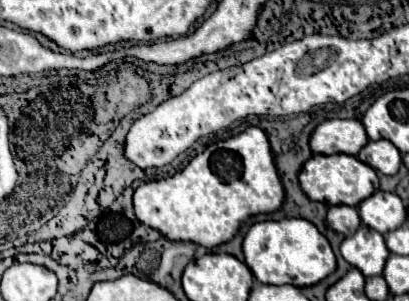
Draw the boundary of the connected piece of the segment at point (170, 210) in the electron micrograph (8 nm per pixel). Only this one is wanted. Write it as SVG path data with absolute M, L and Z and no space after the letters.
M247 128L221 144L207 146L175 176L141 184L135 190L133 206L139 222L159 230L165 238L213 248L229 242L249 216L279 210L283 196L265 132Z

